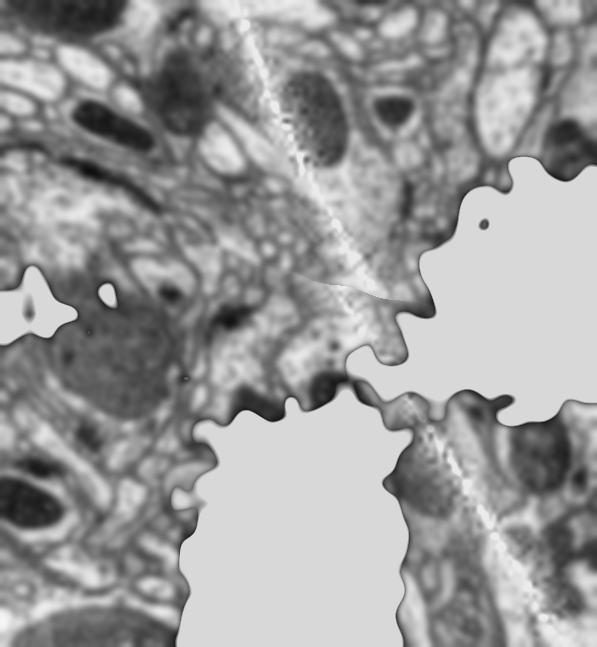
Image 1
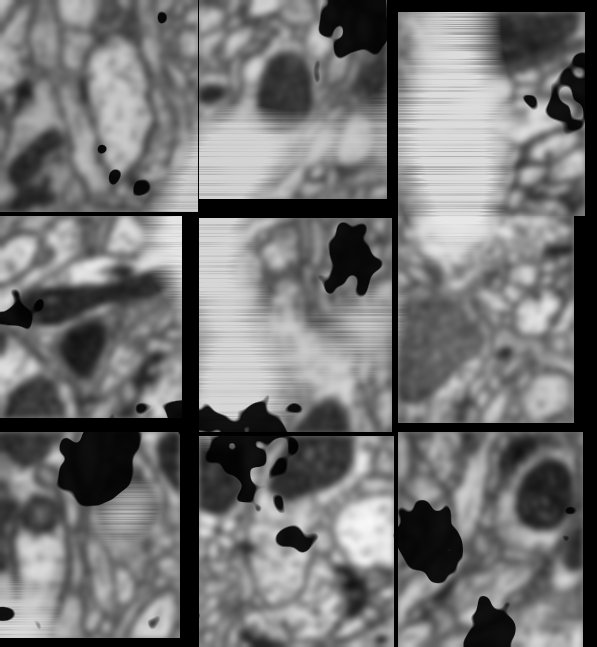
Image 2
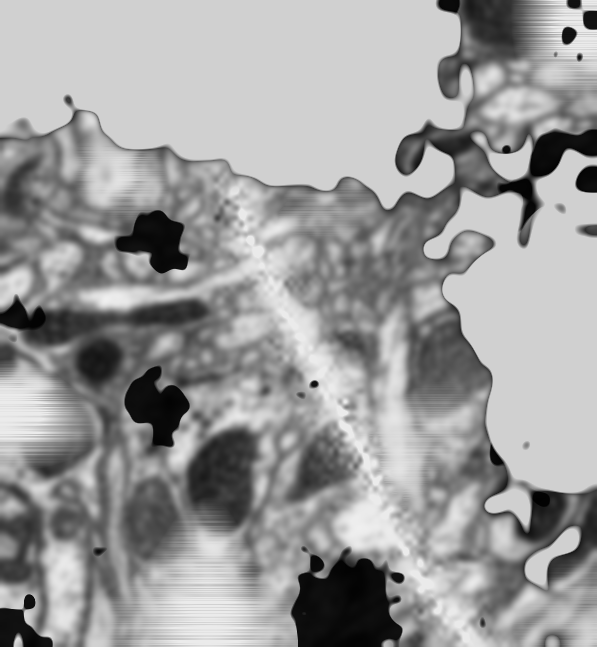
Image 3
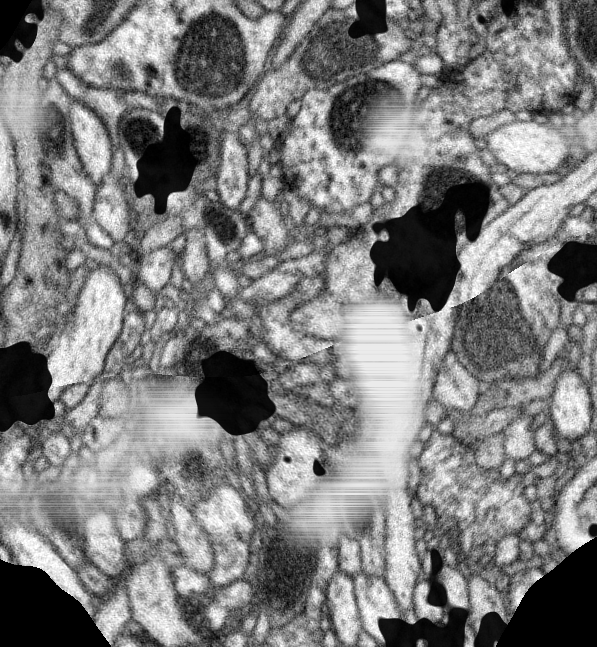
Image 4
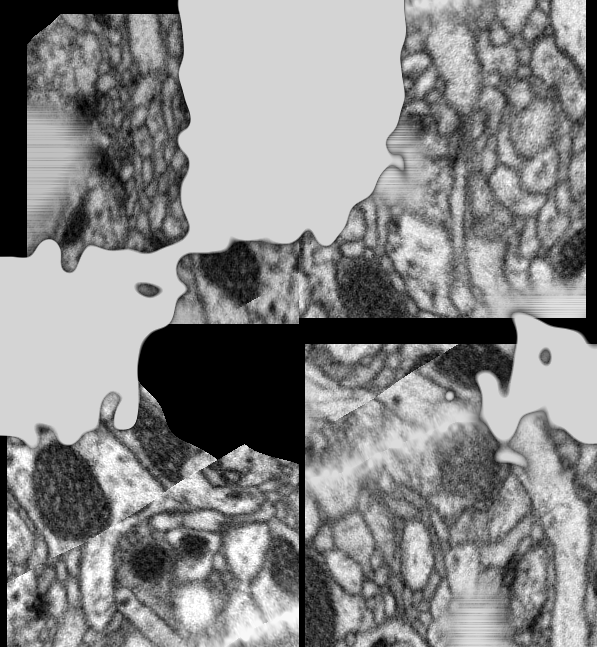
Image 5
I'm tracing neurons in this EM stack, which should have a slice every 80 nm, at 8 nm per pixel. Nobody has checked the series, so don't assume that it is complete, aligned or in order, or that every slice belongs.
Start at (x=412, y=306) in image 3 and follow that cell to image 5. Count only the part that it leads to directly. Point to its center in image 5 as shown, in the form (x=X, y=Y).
(x=511, y=504)

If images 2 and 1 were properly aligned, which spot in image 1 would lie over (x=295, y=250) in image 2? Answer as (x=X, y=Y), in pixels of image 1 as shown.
(x=307, y=251)

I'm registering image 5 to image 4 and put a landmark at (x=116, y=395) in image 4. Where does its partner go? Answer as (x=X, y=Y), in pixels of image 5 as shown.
(x=520, y=125)

